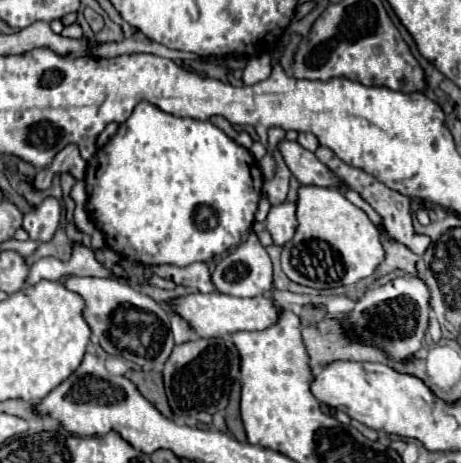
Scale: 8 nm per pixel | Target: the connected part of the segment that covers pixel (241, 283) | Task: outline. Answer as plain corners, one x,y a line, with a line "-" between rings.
254,230
250,232
250,236
244,244
240,244
234,252
224,256
216,264
216,268
212,272
212,284
216,286
216,292
230,294
230,296
242,296
242,298
252,298
252,296
264,294
272,288
272,262

